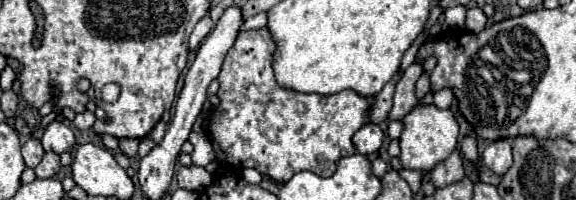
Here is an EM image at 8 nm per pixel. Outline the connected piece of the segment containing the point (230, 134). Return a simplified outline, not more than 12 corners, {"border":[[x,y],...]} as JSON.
{"border":[[241,31],[209,115],[217,161],[331,177],[375,97],[277,85]]}

